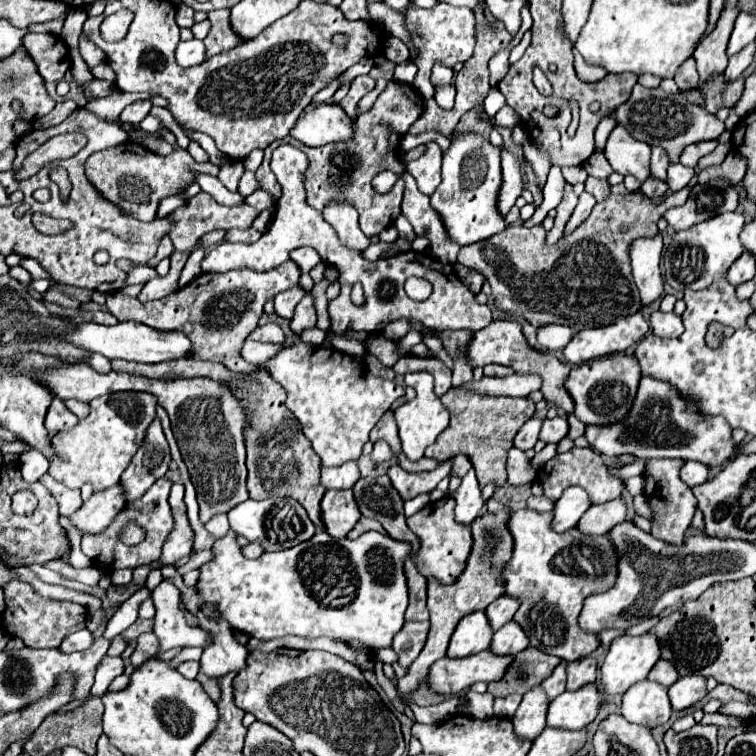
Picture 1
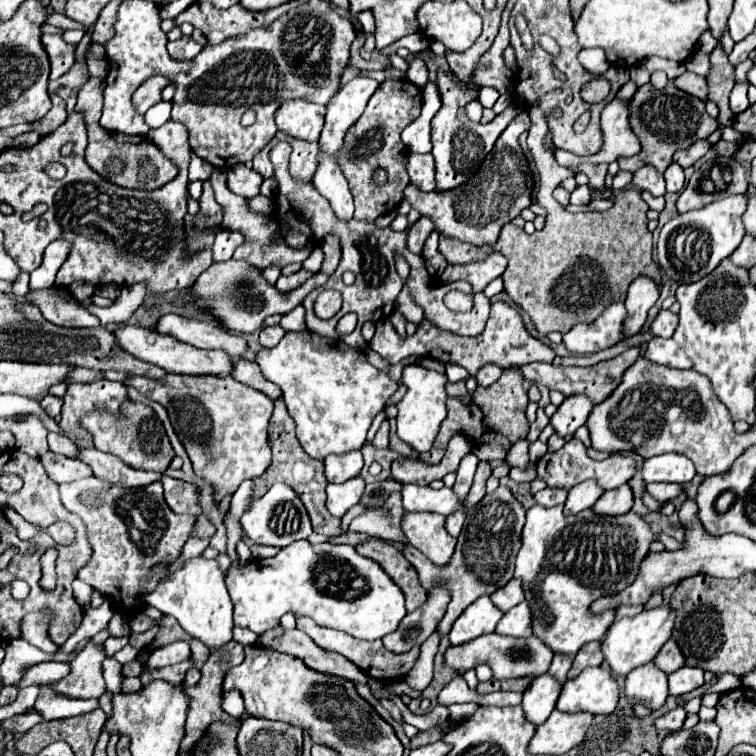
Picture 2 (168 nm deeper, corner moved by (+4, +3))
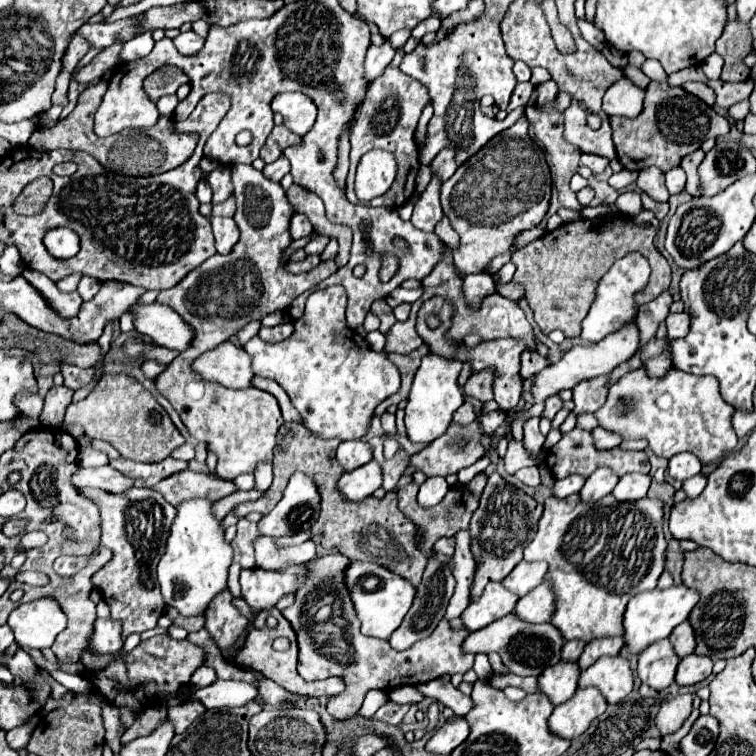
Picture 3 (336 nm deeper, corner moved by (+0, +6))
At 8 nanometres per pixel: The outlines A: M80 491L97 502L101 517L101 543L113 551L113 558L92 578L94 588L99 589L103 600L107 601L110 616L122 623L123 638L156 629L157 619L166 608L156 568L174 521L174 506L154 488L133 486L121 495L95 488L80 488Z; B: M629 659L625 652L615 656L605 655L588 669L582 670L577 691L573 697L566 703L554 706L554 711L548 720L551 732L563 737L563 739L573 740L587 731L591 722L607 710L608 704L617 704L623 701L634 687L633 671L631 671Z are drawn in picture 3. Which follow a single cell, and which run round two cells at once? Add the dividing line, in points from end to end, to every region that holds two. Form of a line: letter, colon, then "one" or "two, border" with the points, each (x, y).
A: one
B: two, border (578, 688), (589, 685), (595, 686), (608, 703)

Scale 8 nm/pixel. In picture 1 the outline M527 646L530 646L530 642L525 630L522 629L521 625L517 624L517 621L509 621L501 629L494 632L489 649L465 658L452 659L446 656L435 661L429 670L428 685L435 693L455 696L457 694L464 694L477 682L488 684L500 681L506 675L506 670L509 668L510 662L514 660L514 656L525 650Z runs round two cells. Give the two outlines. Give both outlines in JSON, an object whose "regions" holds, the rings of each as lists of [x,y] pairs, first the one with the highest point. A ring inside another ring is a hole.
{"regions":[[[[517,621],[505,623],[501,629],[494,632],[489,650],[496,655],[517,655],[522,650],[530,646],[528,636]]],[[[489,649],[460,659],[442,657],[431,665],[428,685],[438,694],[464,694],[477,682],[500,681],[513,660],[514,655],[496,655]]]]}

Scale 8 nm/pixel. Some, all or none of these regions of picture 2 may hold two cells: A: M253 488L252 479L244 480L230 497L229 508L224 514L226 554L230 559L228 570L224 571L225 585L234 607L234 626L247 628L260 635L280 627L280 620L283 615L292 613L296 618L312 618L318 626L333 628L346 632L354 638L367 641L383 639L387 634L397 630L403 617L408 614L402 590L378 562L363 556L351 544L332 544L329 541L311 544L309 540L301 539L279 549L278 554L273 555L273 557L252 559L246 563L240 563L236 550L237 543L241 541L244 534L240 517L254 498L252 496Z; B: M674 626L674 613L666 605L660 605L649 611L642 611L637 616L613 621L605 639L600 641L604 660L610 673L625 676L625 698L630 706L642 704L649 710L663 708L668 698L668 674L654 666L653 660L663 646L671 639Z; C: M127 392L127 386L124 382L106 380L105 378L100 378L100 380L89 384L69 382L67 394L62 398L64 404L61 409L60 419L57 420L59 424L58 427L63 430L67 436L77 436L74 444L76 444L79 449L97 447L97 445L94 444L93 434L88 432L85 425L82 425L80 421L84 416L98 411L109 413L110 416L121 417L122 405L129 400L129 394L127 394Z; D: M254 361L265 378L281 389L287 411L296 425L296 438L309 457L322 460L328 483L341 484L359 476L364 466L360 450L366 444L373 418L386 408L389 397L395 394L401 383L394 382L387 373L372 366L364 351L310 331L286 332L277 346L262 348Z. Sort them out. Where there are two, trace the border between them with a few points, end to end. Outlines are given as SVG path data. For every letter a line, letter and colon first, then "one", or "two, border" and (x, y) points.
A: one
B: two, border (652, 662), (649, 661), (632, 669), (626, 676)
C: one
D: two, border (359, 451), (356, 449), (342, 454), (330, 454), (322, 461)

